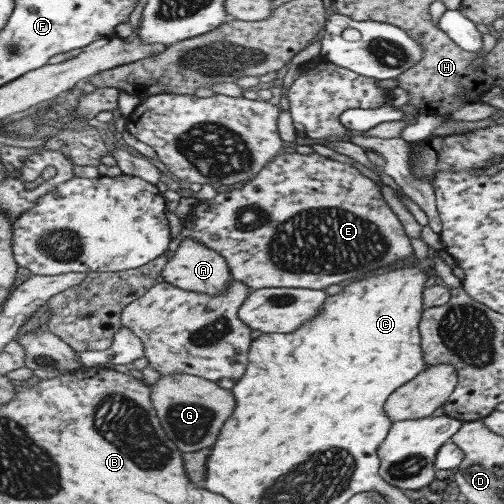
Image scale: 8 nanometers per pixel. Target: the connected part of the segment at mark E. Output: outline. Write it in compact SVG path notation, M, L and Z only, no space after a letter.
M281 152L241 188L198 201L190 208L188 218L192 227L185 231L187 236L221 255L232 280L253 290L291 287L323 290L331 284L361 280L379 270L385 272L395 262L409 260L413 252L403 224L381 196L380 187L351 165L315 152L305 155Z

